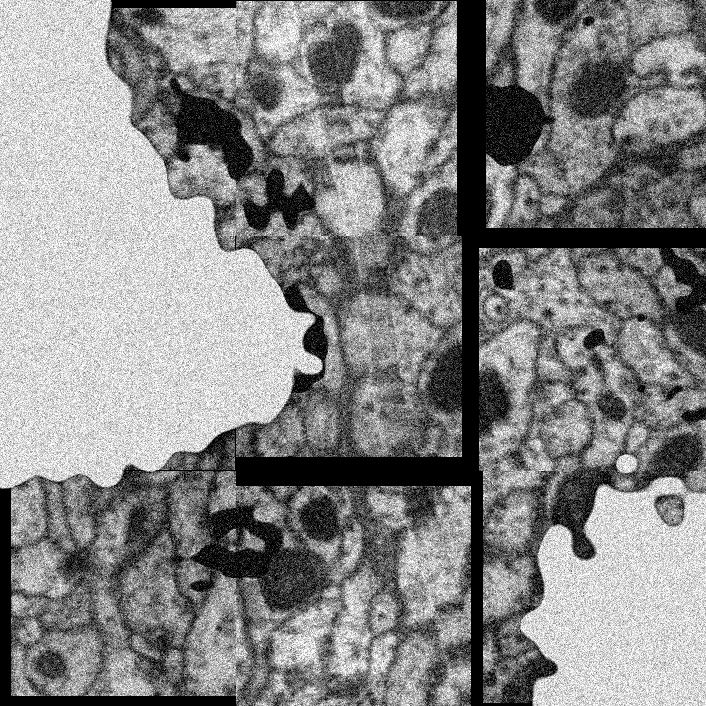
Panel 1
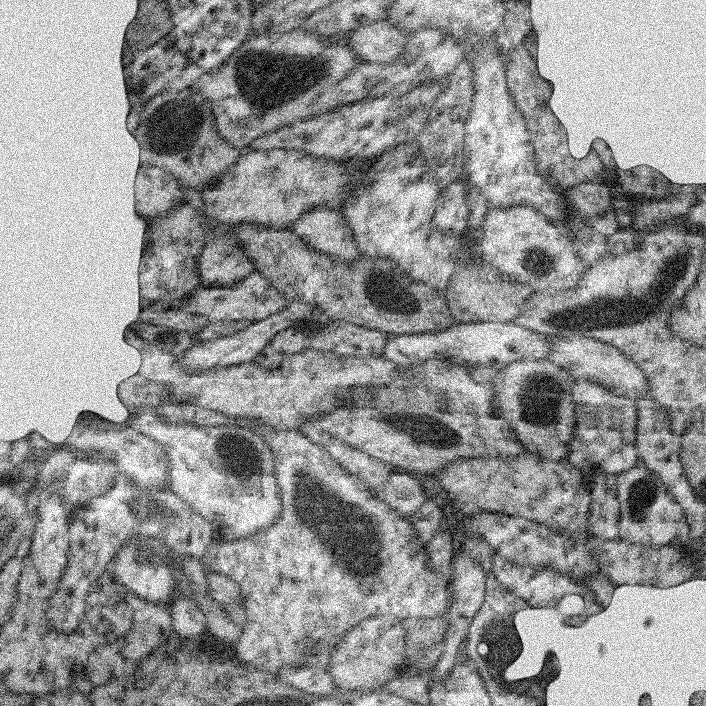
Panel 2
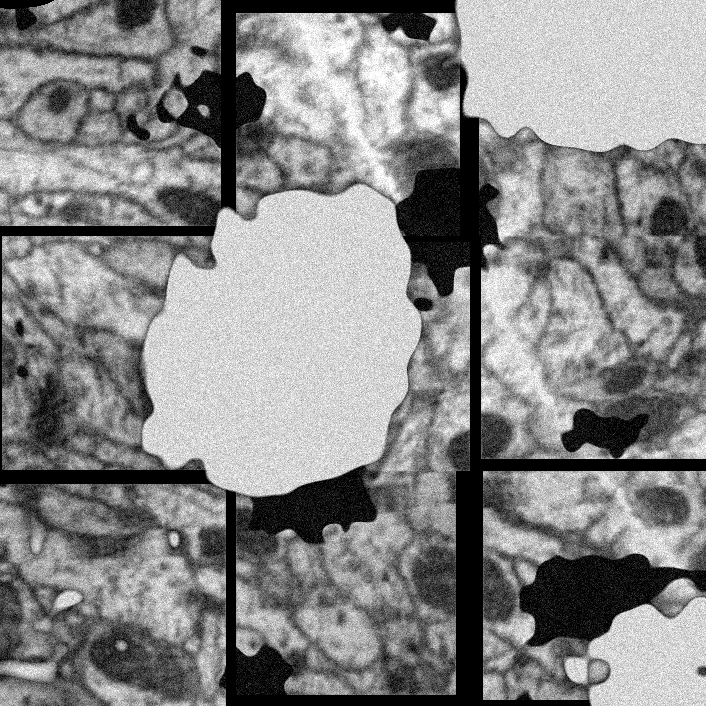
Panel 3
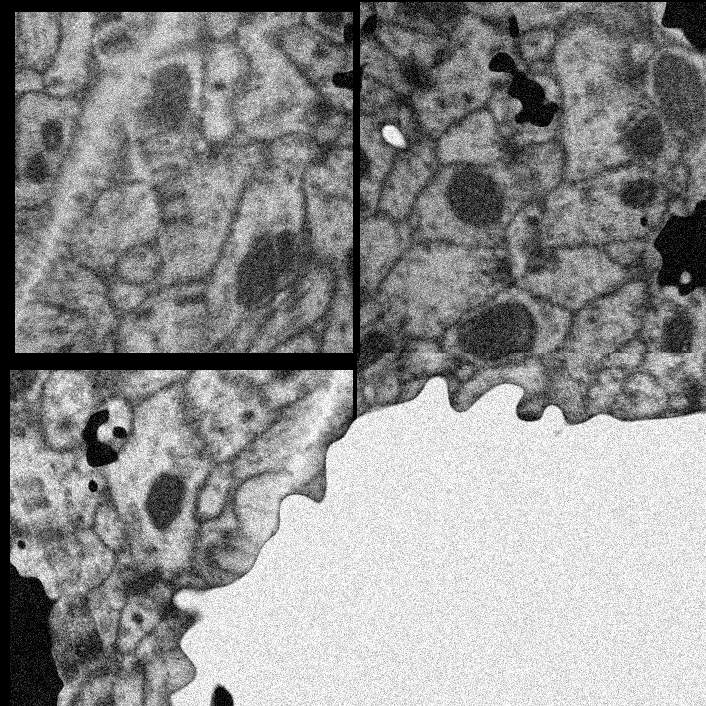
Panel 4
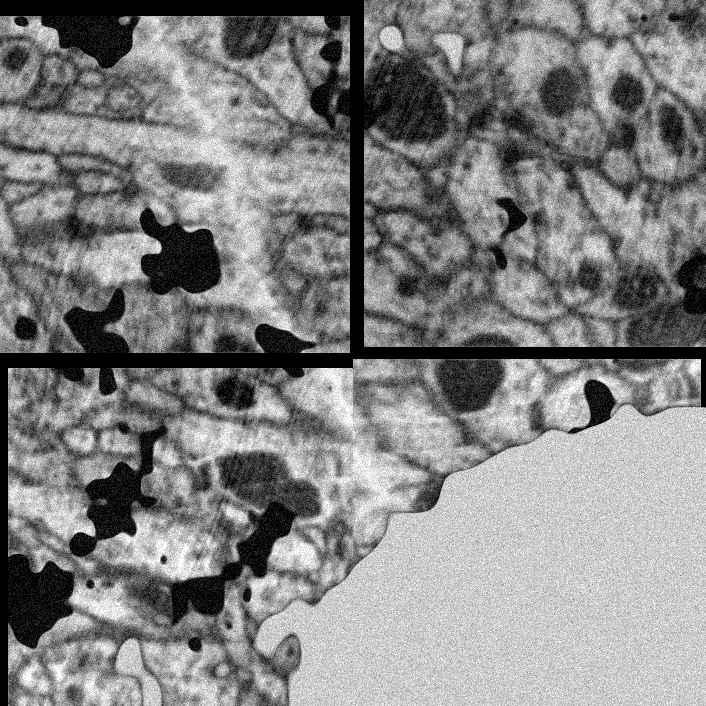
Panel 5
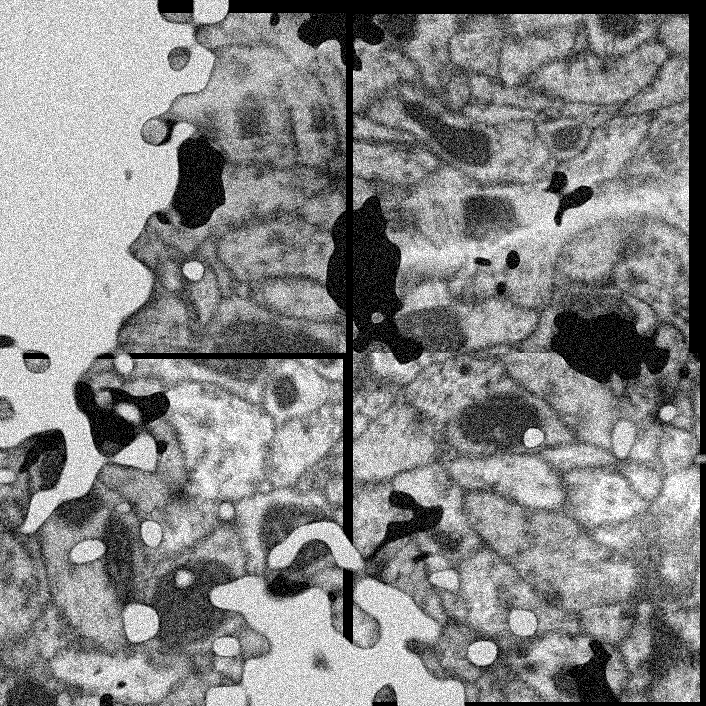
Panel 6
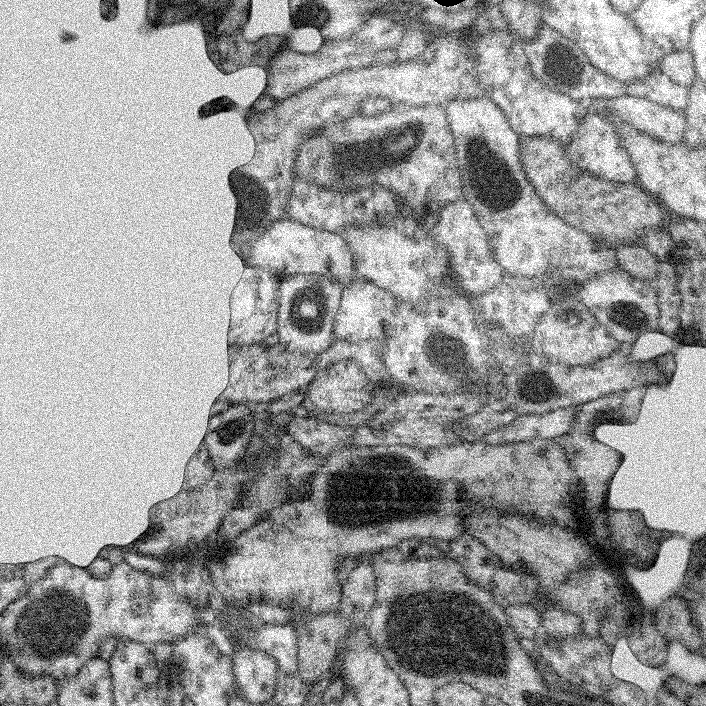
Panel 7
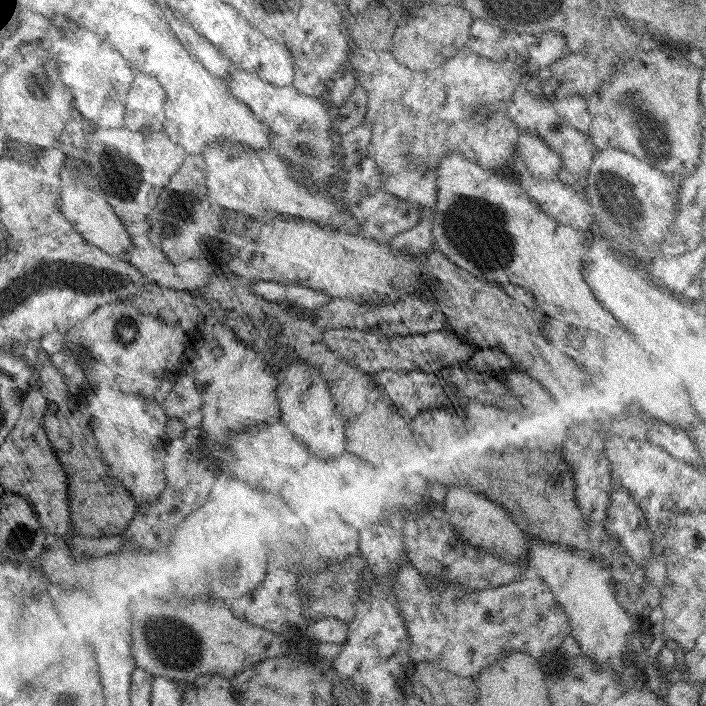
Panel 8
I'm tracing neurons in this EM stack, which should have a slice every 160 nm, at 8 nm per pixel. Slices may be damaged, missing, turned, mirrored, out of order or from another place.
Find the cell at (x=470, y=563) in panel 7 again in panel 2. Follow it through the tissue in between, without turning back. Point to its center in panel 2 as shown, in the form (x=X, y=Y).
(x=405, y=492)

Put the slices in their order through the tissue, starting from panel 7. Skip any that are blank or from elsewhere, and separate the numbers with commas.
7, 6, 2, 8, 1, 3, 5, 4

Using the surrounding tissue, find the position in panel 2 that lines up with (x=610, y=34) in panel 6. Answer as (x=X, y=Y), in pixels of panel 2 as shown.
(x=231, y=256)

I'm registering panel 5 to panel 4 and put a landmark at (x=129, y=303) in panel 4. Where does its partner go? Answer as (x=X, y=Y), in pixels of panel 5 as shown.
(x=80, y=450)

